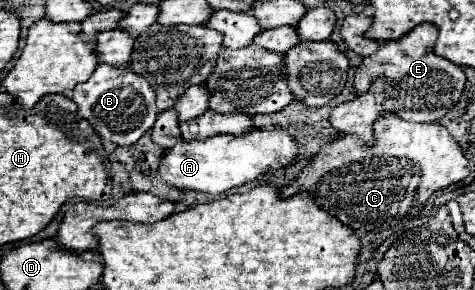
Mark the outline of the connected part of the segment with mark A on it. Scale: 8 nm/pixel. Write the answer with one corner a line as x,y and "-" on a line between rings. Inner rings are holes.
252,129
242,135
214,135
204,141
178,141
162,155
158,171
162,175
162,181
176,189
220,195
232,187
254,181
260,173
284,167
300,153
302,149
286,131

